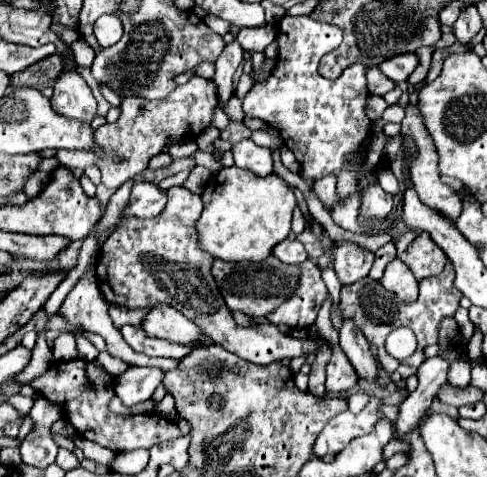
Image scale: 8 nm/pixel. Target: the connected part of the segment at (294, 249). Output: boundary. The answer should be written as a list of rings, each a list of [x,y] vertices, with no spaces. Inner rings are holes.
[[[282,241],[272,249],[272,255],[278,257],[282,263],[304,263],[308,259],[304,245],[300,241]]]

